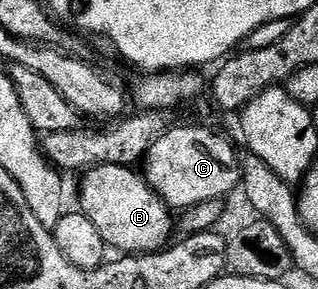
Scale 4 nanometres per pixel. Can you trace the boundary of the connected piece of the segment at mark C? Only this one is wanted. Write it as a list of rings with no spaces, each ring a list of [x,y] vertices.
[[[172,126],[159,140],[149,149],[145,160],[145,178],[147,184],[165,200],[172,212],[182,213],[191,207],[201,205],[205,201],[214,199],[226,200],[226,195],[238,192],[243,178],[243,168],[241,166],[241,154],[237,148],[231,144],[231,139],[227,135],[222,135],[219,131],[210,131],[207,127],[175,127]]]

